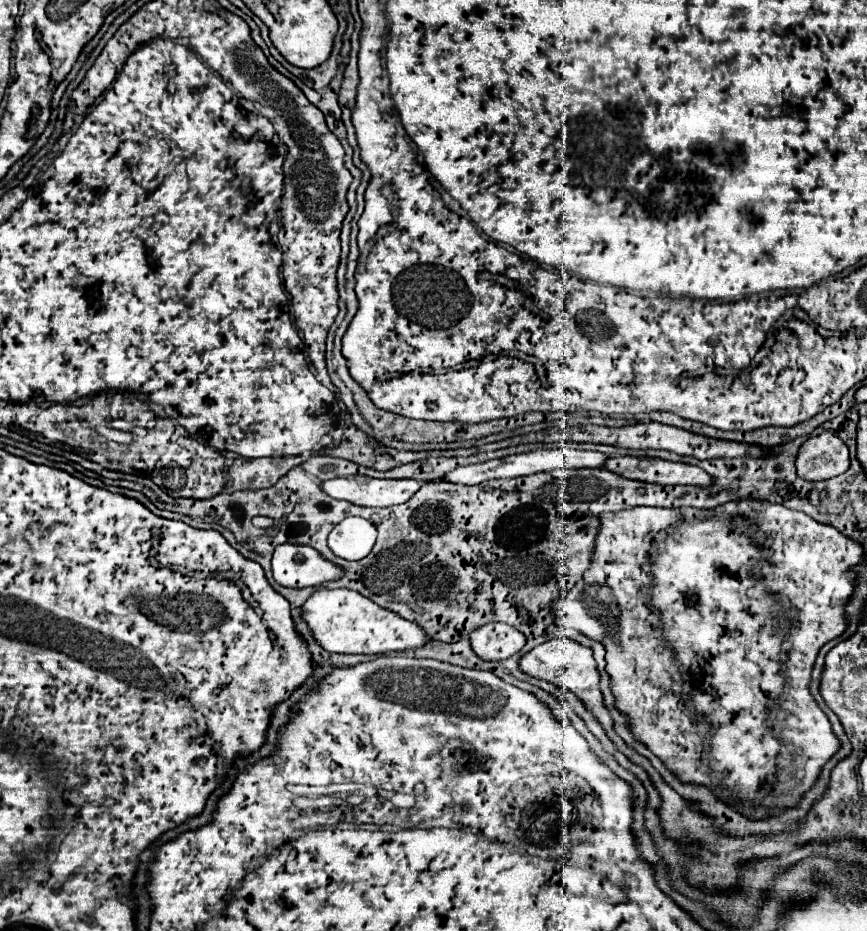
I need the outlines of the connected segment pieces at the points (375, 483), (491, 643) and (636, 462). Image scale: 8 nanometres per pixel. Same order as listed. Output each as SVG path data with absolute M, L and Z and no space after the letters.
M368 476L334 478L322 484L324 492L336 500L348 500L360 506L394 506L402 504L418 492L422 482L414 478L378 480Z
M494 622L474 630L470 634L470 644L478 658L486 662L502 662L524 648L526 636L508 624Z
M610 458L604 468L620 476L652 484L692 484L708 488L714 482L714 478L698 466L684 462L666 462L658 458Z

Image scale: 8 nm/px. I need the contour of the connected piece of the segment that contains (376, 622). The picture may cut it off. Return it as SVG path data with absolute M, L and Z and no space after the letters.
M346 588L314 592L312 598L304 602L302 610L304 620L314 632L314 638L328 652L386 654L386 652L404 652L412 648L422 648L424 644L428 644L428 634L416 622L410 622L396 612L380 608L362 594Z

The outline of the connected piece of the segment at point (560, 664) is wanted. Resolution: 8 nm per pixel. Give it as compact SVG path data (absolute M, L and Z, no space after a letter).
M552 638L548 642L536 646L528 654L524 654L520 660L520 668L530 676L548 680L552 684L558 684L558 686L574 692L586 706L592 706L592 712L596 712L596 718L604 724L604 730L608 732L608 736L610 738L616 736L614 724L610 722L612 720L610 710L604 706L604 696L600 690L600 674L598 674L598 666L594 662L594 656L592 656L592 648L582 646L582 644L568 640L568 638Z

